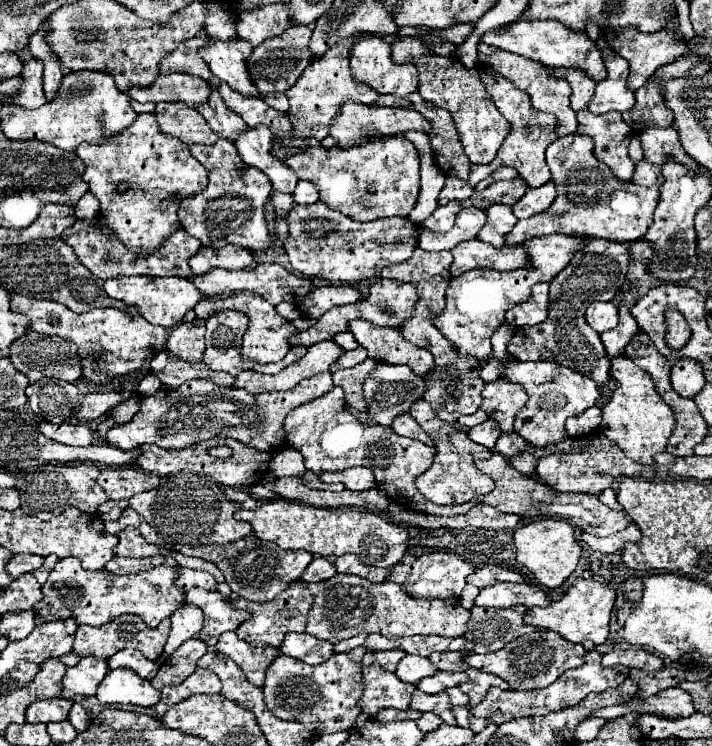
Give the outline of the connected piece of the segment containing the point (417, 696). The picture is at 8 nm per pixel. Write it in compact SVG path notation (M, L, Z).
M416 690L416 692L412 694L410 708L420 710L420 712L434 712L434 714L438 714L446 724L456 724L456 718L454 718L454 714L452 714L452 704L450 704L446 692L440 692L440 694L424 694L424 692Z

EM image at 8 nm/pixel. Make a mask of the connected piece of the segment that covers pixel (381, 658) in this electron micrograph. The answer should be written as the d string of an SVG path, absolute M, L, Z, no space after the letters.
M386 650L386 652L374 652L374 662L378 662L386 672L394 672L398 660L404 656L406 652L402 650Z

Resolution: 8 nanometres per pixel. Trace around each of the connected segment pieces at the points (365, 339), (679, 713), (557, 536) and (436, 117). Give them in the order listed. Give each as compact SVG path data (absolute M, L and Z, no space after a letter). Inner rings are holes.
M354 320L350 322L350 332L368 350L368 358L386 364L406 364L414 374L424 376L434 368L434 358L426 348L418 348L406 342L400 330L390 330L390 326L378 328L372 322Z
M666 688L650 698L632 698L630 702L624 702L620 706L612 708L602 708L590 714L590 718L604 718L604 720L614 720L624 714L654 714L660 718L680 718L688 717L696 712L692 698L688 692L680 688Z
M538 520L526 524L514 532L514 544L518 562L524 564L546 588L558 588L574 572L582 552L574 538L574 526L570 526L566 520Z
M418 92L408 94L406 98L398 98L396 94L382 94L376 100L378 106L398 106L398 108L412 108L418 110L422 116L426 116L432 122L432 136L430 146L436 164L440 170L448 176L456 176L462 180L468 180L471 163L462 144L458 142L458 132L454 126L454 118L450 118L448 110L442 110L438 106L430 106Z

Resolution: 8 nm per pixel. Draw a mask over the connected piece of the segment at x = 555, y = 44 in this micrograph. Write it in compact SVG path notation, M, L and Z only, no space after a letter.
M518 20L514 24L510 24L504 30L490 30L482 36L480 42L498 46L502 50L520 54L524 58L532 58L542 62L544 66L564 66L564 68L580 68L584 70L590 78L594 80L602 80L606 78L606 68L604 68L604 60L594 44L594 40L588 38L586 32L574 32L566 26L562 26L556 20Z

